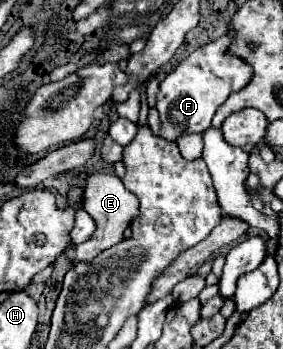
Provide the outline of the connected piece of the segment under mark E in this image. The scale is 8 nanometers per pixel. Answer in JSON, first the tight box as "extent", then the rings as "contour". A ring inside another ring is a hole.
{"extent":[74,172,138,262],"contour":[[[92,172],[88,178],[88,184],[84,188],[82,204],[84,204],[84,210],[96,220],[98,228],[88,242],[74,246],[74,252],[76,252],[74,262],[94,260],[102,250],[118,244],[124,238],[124,230],[128,228],[130,220],[134,216],[138,216],[138,198],[122,184],[122,180],[114,172]]]}

